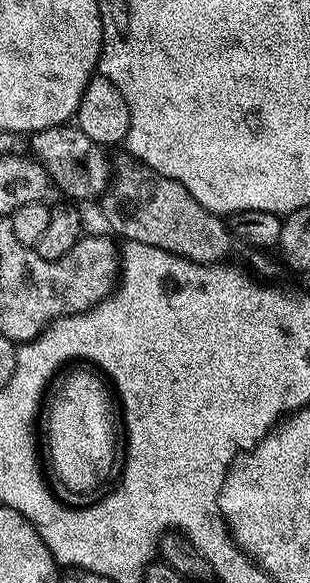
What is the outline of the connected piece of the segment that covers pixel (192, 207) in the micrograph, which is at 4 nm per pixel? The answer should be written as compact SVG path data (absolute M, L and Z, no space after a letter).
M121 154L116 161L110 164L110 179L104 188L98 203L104 211L104 220L121 236L121 241L142 242L146 246L154 246L158 250L166 250L175 256L181 256L184 260L193 260L196 263L208 264L221 261L228 252L228 247L234 244L228 225L217 213L207 212L205 208L194 199L178 182L158 174L150 166L146 166L141 160L135 160L133 156Z

